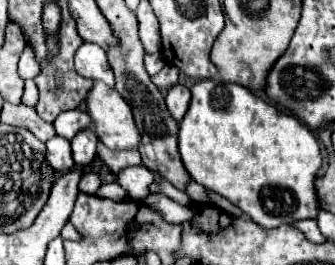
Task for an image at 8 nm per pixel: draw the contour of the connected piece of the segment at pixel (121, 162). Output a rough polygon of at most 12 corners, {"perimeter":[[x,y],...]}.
{"perimeter":[[102,149],[100,159],[118,175],[122,169],[142,165],[138,149]]}

